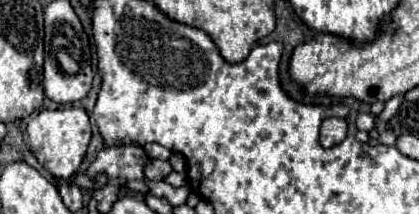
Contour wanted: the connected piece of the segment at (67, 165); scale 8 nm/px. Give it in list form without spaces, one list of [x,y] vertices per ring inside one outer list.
[[[72,106],[72,108],[58,108],[58,110],[40,110],[40,114],[30,120],[26,134],[28,134],[30,152],[36,156],[36,160],[54,178],[68,180],[78,172],[86,156],[86,150],[92,138],[92,126],[90,126],[88,114],[82,108]]]

